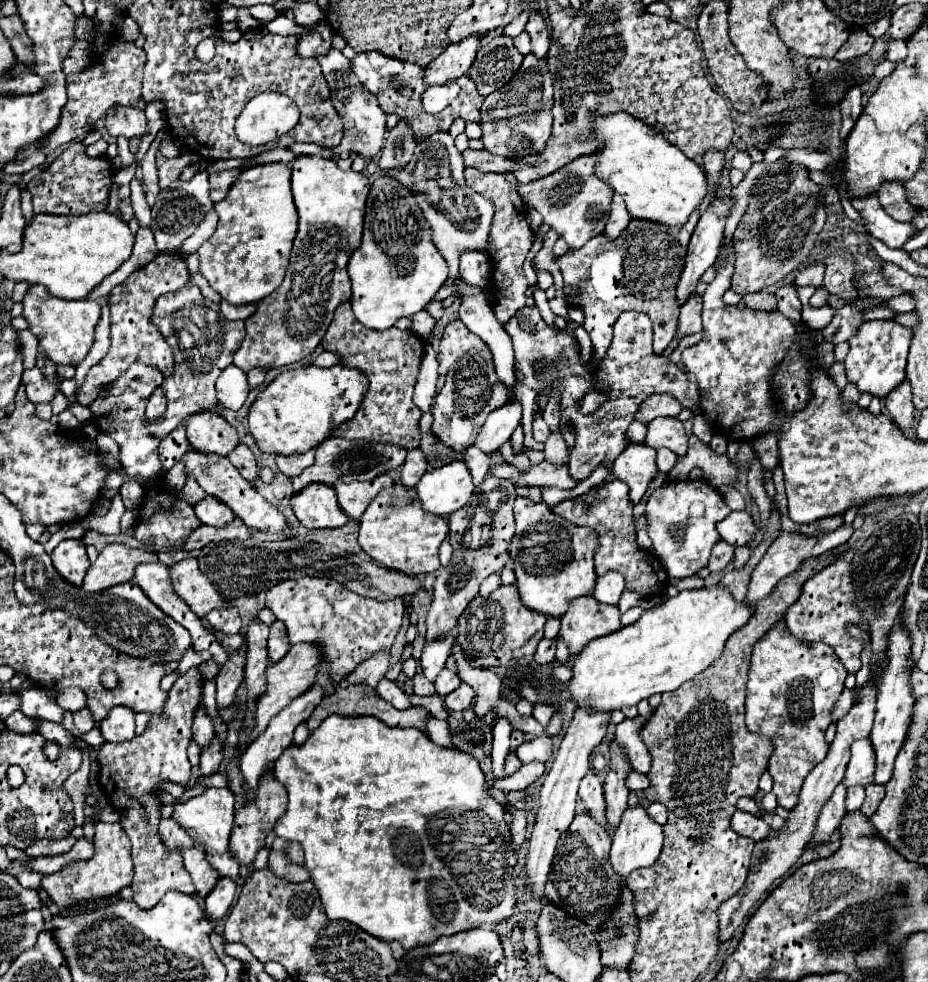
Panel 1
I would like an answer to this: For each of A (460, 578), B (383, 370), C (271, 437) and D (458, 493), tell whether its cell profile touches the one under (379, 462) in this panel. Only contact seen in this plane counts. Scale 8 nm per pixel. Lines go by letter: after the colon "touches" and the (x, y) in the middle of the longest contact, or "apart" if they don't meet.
A: apart
B: touches (371, 441)
C: touches (323, 441)
D: apart

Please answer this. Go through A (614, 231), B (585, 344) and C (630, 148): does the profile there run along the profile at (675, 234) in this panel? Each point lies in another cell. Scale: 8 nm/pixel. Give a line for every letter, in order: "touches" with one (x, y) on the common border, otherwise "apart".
A: touches (621, 232)
B: touches (591, 343)
C: touches (663, 224)

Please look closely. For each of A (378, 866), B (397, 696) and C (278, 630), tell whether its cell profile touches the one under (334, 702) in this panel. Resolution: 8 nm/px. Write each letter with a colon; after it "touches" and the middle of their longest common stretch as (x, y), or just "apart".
A: touches (370, 716)
B: touches (391, 703)
C: apart

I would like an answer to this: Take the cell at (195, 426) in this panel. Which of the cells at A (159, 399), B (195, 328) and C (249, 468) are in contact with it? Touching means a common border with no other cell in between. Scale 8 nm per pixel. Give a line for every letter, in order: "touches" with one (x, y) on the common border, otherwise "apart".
A: apart
B: touches (195, 413)
C: touches (234, 448)

